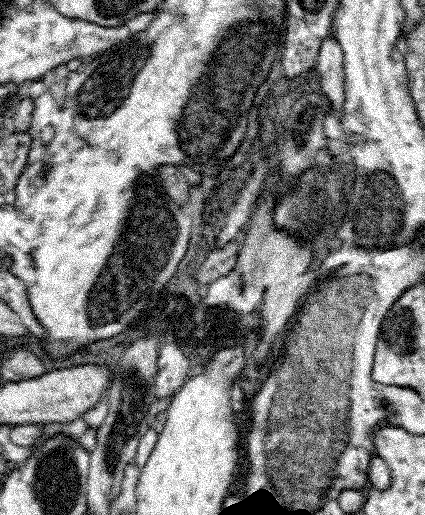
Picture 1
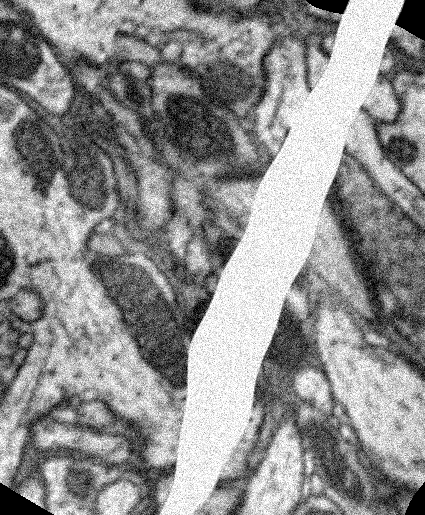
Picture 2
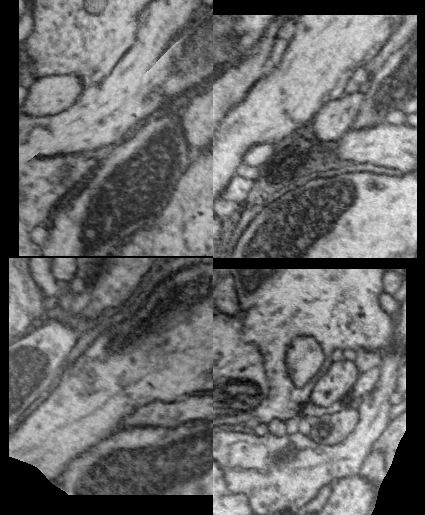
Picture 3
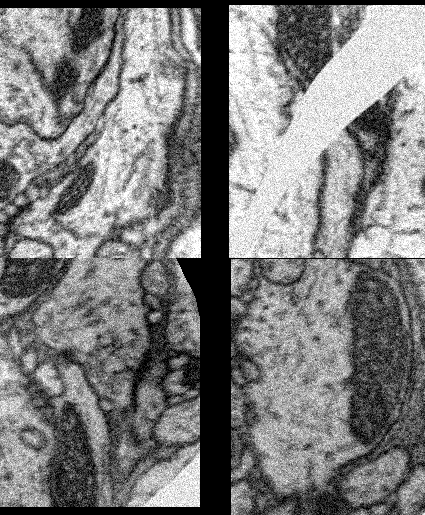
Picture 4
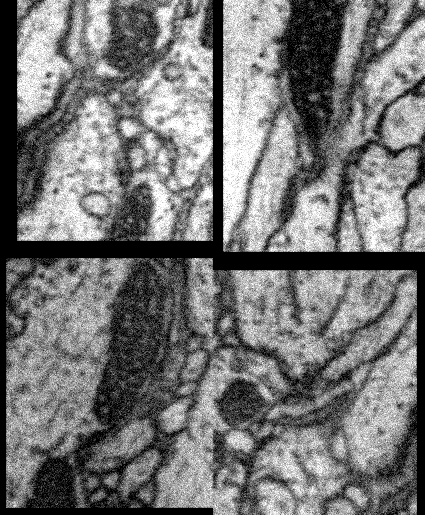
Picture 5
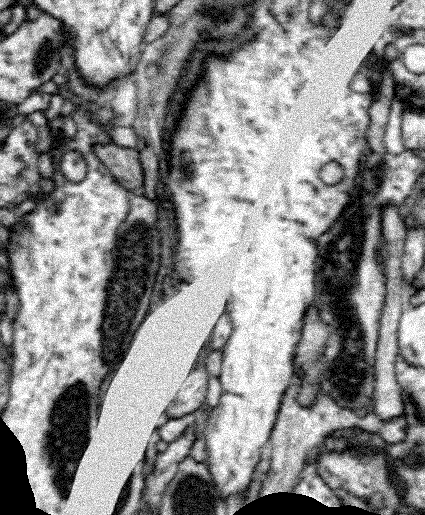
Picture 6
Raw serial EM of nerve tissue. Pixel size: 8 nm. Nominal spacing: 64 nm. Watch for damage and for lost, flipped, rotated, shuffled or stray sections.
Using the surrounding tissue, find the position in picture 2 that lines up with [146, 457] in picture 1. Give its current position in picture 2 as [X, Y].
[358, 439]

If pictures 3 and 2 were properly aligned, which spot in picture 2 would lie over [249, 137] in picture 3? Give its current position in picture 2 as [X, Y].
[313, 310]

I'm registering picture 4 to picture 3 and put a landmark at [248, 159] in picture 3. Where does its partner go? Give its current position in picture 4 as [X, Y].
[235, 129]

